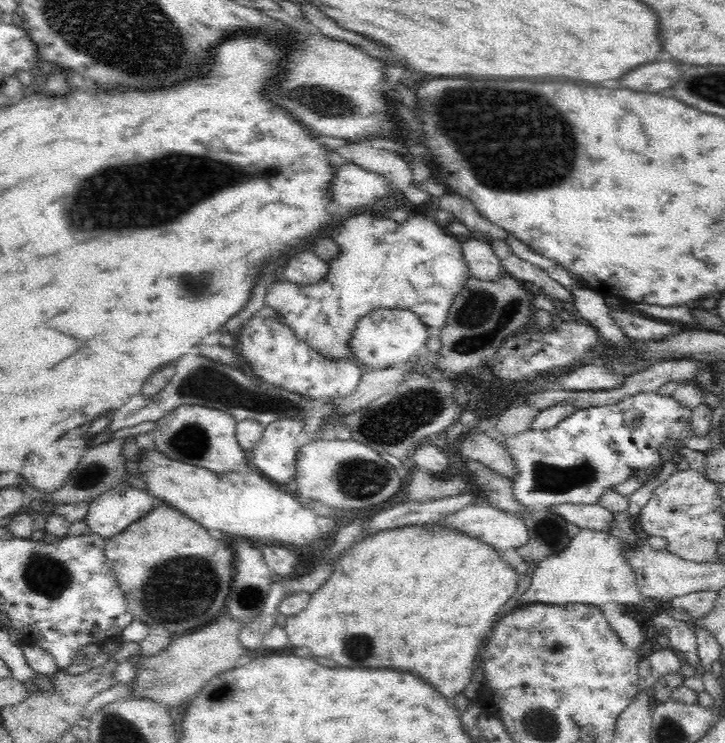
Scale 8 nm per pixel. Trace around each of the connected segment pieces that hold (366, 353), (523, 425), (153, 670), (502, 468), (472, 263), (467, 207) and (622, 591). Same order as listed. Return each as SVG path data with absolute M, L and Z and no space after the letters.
M378 308L363 316L349 340L352 358L366 368L384 369L408 362L426 344L431 331L417 314L398 309Z
M520 402L516 406L498 412L498 422L496 428L503 437L514 436L530 429L531 422L540 412L539 408L529 405L529 402Z
M222 614L197 632L181 634L154 656L139 656L137 673L129 683L129 696L155 700L166 708L176 708L186 698L196 696L212 678L232 670L238 659L245 655L239 634L243 621Z
M468 432L459 441L461 456L481 462L496 474L512 479L518 475L518 467L503 444L484 432Z
M468 240L461 244L469 276L480 281L496 281L506 273L491 244L484 240Z
M444 193L440 196L439 209L452 212L470 231L488 233L493 239L499 240L510 236L504 228L482 216L471 200L459 194Z
M580 528L580 532L571 538L566 550L548 556L535 566L531 585L516 607L531 602L549 605L582 603L599 607L606 602L640 604L645 596L640 593L634 569L622 555L624 544L622 539L608 531Z

